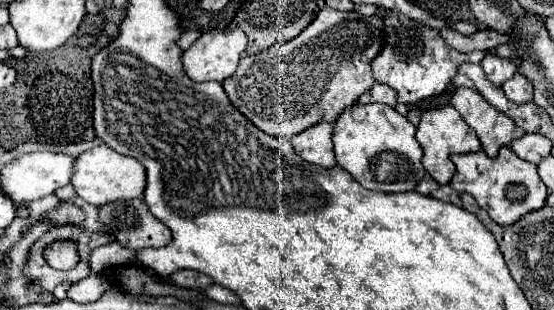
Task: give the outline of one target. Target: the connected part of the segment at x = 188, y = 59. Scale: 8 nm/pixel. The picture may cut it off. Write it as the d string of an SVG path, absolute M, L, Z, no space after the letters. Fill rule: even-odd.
M207 31L185 53L183 69L193 81L219 81L231 77L247 47L243 31Z

